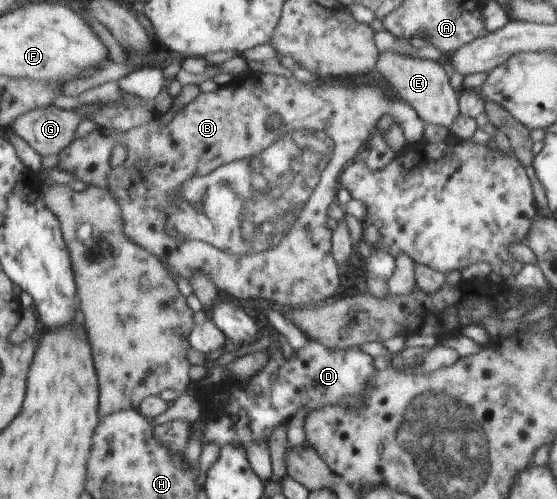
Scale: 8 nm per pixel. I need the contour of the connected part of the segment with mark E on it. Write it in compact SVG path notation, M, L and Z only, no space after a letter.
M391 52L381 53L377 60L377 77L384 78L385 83L391 86L393 96L411 105L425 123L449 129L460 114L459 92L450 86L444 69L437 61L415 59Z

